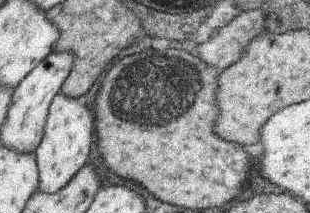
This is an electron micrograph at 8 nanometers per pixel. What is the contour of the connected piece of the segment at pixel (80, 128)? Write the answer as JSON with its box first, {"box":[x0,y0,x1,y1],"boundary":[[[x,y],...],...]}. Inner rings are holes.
{"box":[36,92,95,194],"boundary":[[[60,92],[50,108],[50,117],[42,145],[36,150],[40,185],[38,191],[55,194],[71,184],[76,176],[87,166],[93,133],[95,133],[95,114],[88,111],[74,98]]]}

